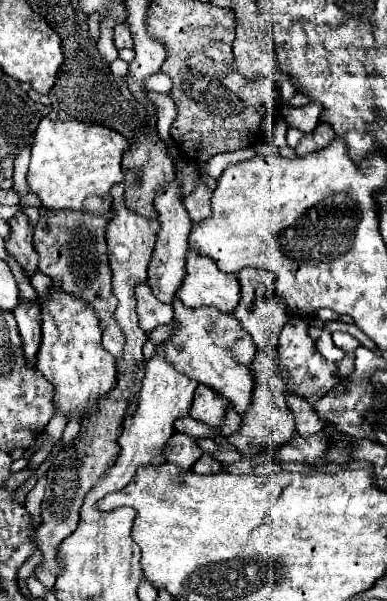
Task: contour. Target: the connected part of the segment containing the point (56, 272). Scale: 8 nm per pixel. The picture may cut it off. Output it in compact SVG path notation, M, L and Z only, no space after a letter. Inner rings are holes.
M52 210L52 216L40 218L34 228L34 248L38 252L38 270L50 276L68 294L90 302L102 324L102 346L116 358L122 356L124 334L114 320L116 298L112 296L112 270L108 266L106 252L106 224L112 212L106 216L94 216L74 210Z

